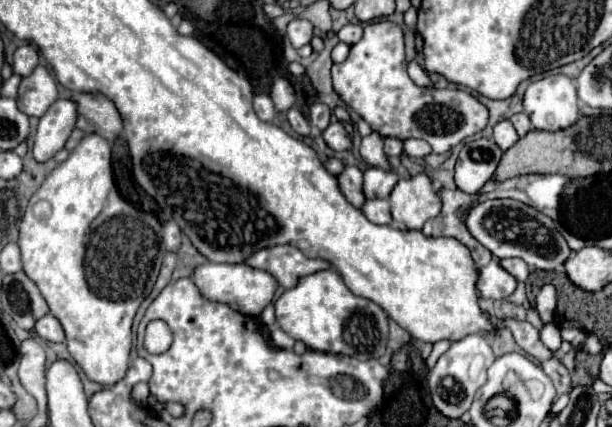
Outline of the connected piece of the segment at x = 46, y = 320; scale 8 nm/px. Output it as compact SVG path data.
M45 315L35 323L35 331L41 339L51 341L51 343L61 343L65 341L65 331L61 327L61 323L53 317L53 315Z

